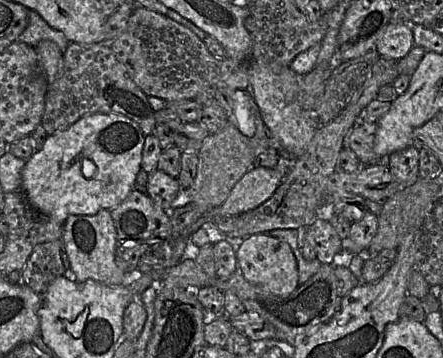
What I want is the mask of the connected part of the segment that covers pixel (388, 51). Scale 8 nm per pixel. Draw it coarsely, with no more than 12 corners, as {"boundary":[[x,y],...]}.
{"boundary":[[389,22],[374,50],[398,61],[414,45],[411,23]]}

